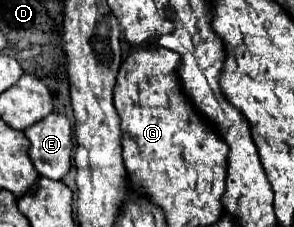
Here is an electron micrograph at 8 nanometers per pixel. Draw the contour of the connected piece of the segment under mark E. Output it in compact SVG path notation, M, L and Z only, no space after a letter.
M52 112L40 120L40 124L32 124L28 132L24 132L30 140L30 160L36 170L52 180L62 180L72 166L72 124L66 116Z

